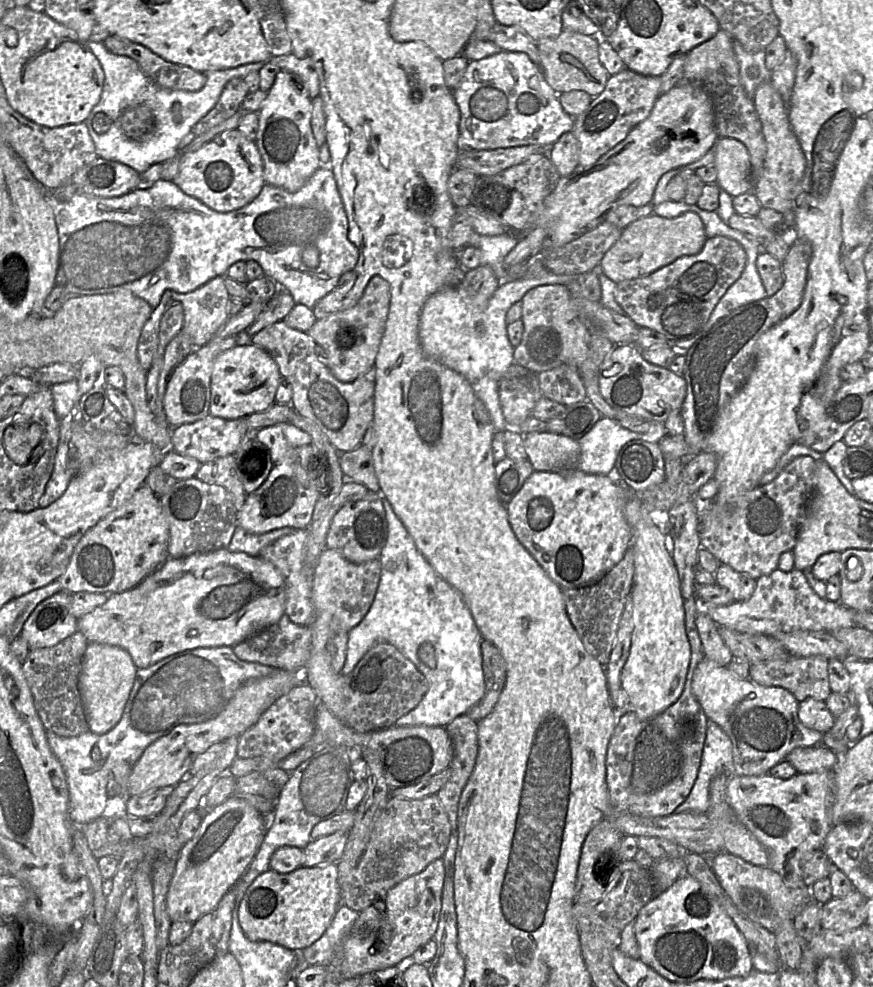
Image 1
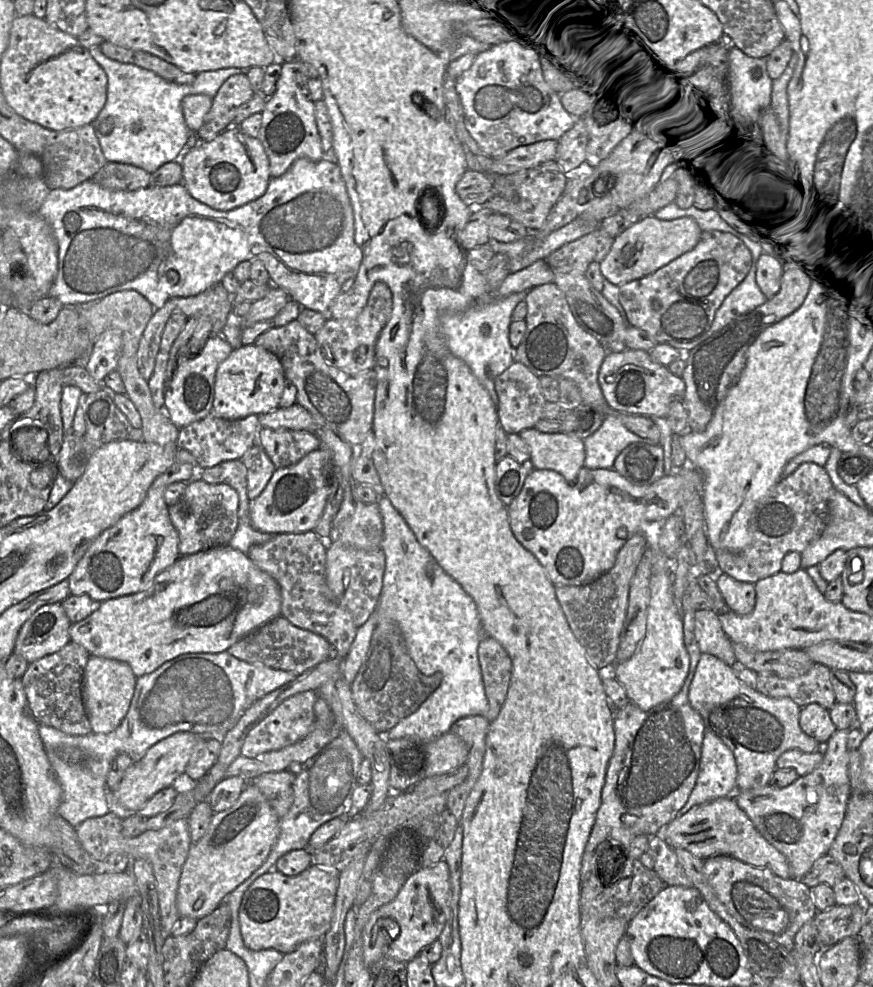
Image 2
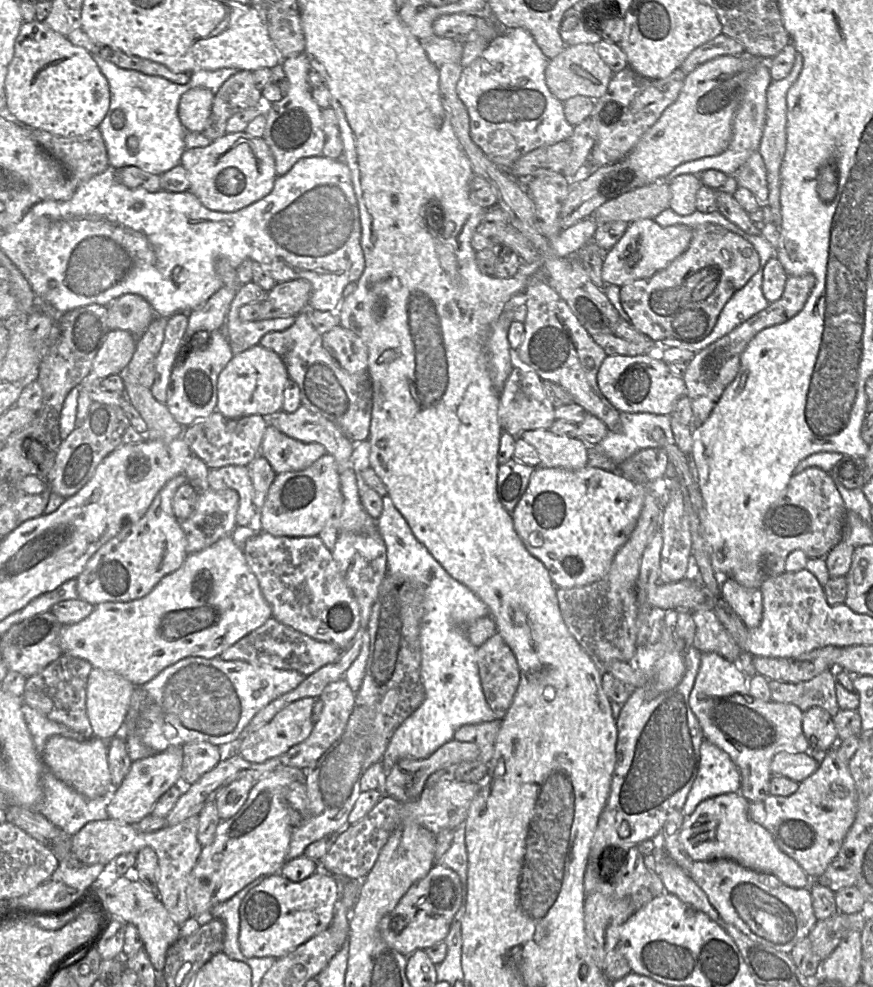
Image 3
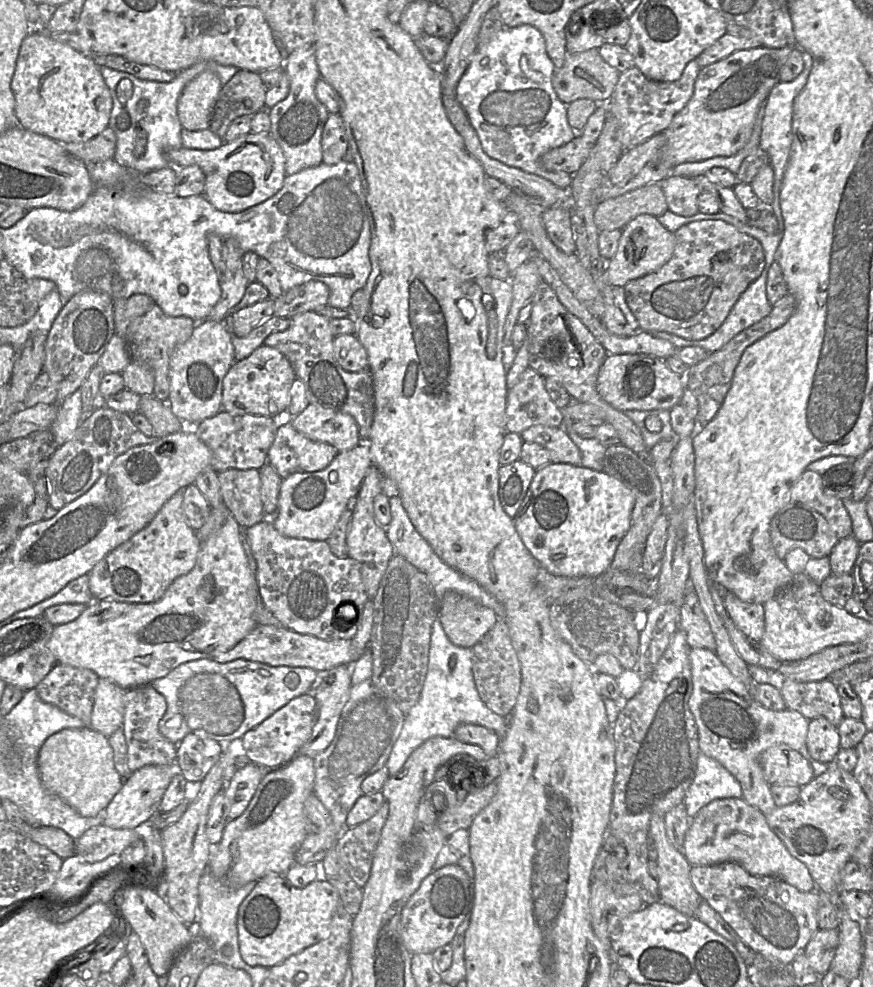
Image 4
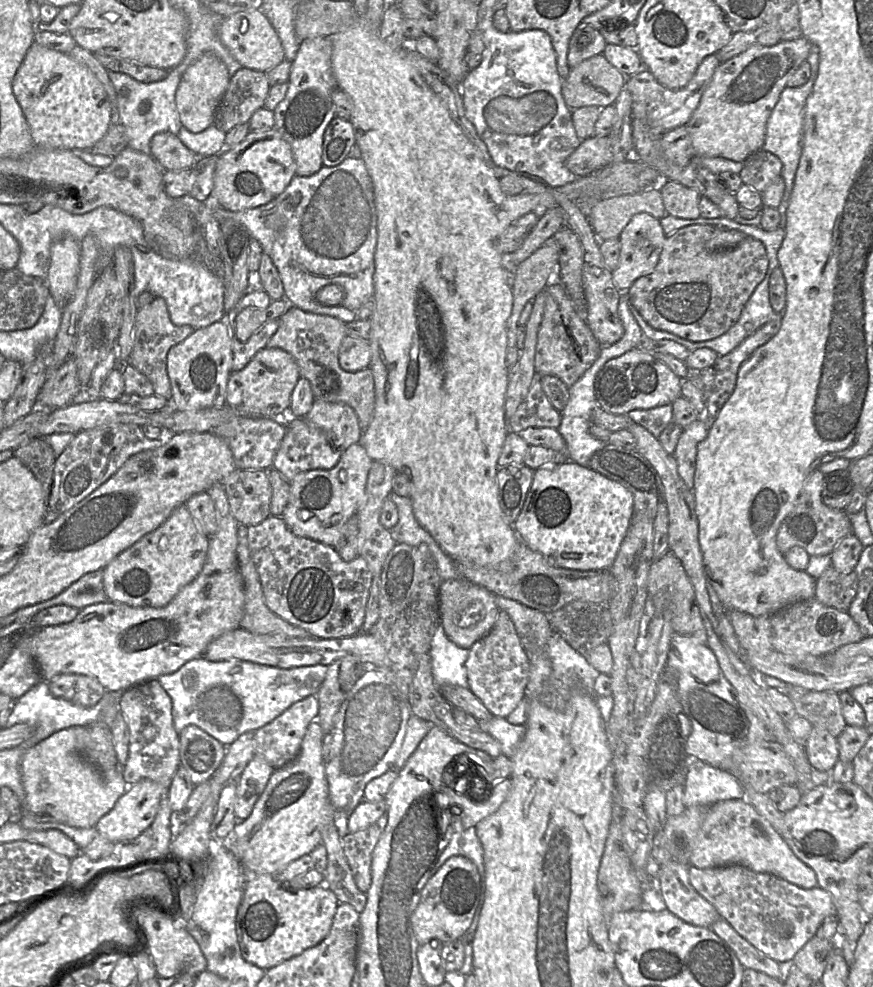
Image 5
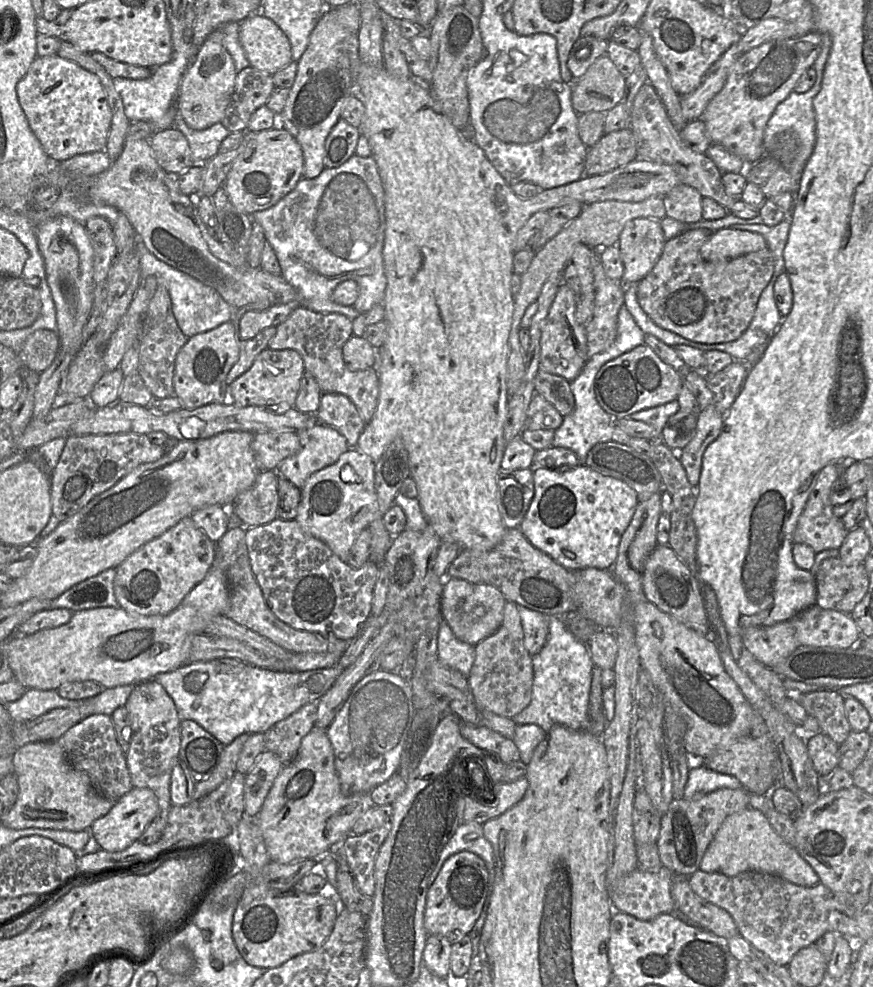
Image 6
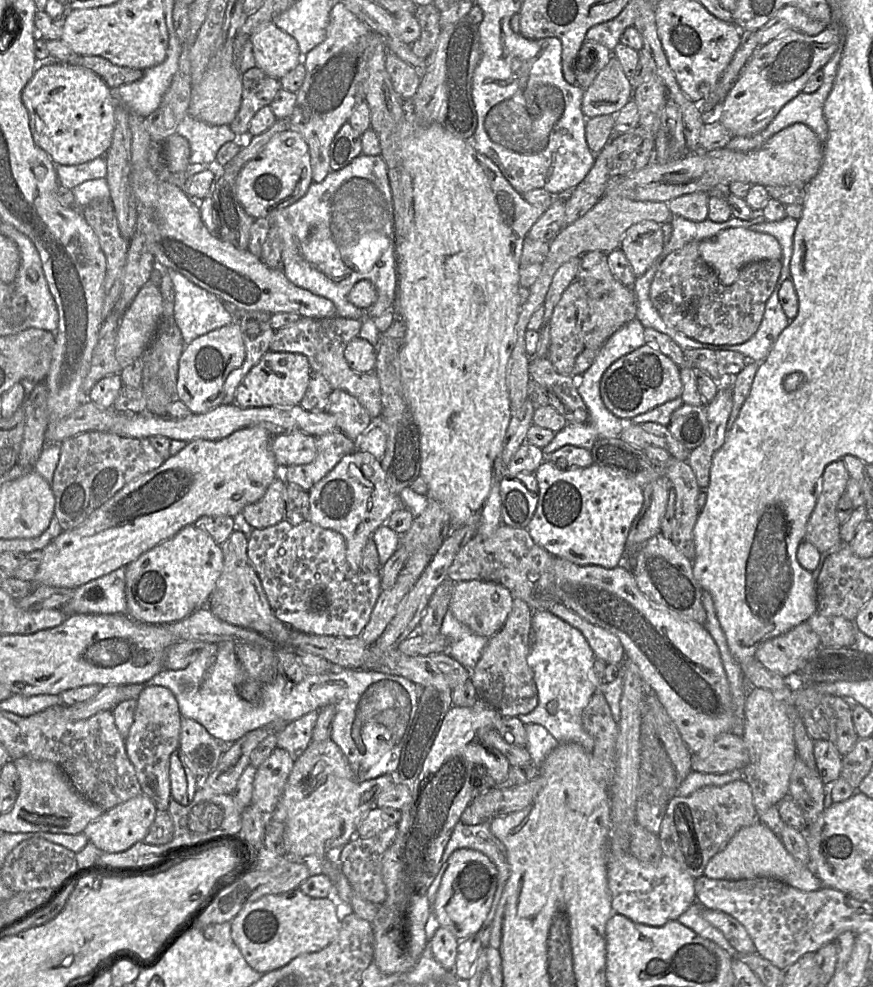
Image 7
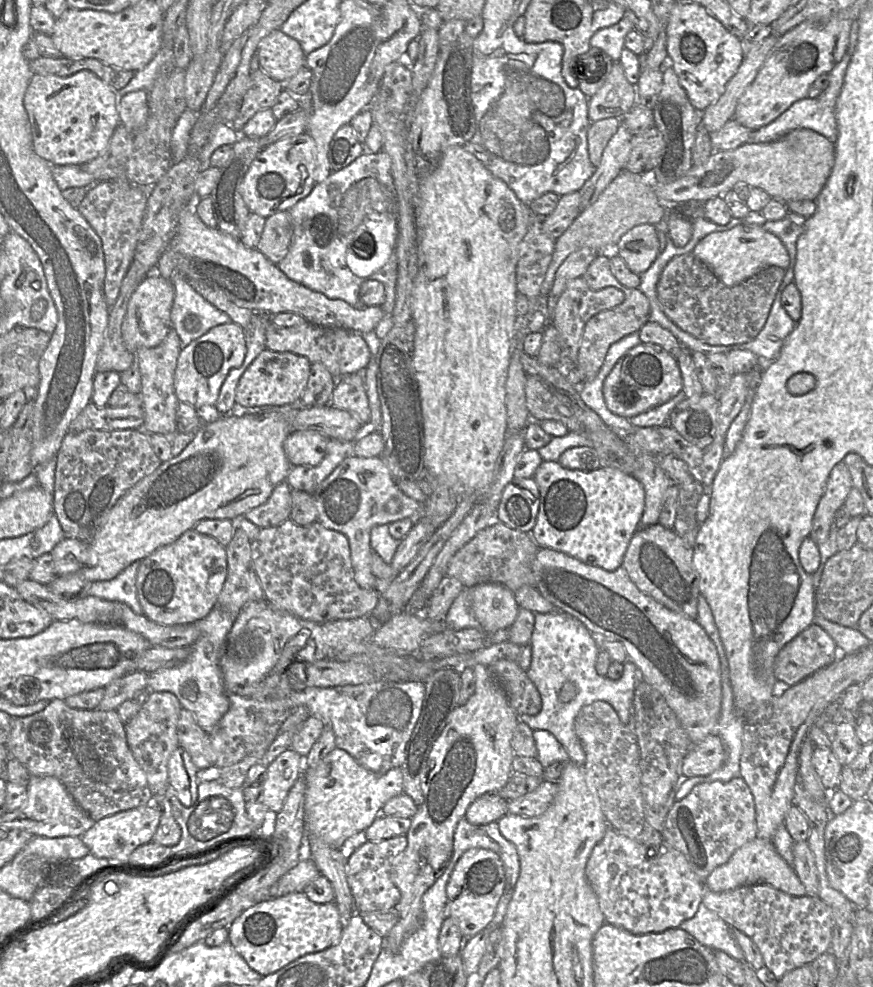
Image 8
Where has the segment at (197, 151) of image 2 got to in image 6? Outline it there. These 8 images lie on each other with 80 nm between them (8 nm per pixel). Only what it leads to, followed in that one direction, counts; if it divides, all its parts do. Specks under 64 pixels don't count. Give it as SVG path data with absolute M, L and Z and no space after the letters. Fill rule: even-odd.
M282 126L259 132L247 130L245 140L248 141L246 147L235 159L223 186L233 205L241 212L252 215L255 212L271 208L296 187L304 177L304 156L298 141ZM176 127L156 132L150 143L156 160L169 174L177 175L194 166L188 140Z

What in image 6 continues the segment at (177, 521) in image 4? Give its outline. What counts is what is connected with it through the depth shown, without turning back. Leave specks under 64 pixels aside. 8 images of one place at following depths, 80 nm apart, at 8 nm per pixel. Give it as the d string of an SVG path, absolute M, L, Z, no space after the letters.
M190 516L149 541L116 567L114 592L123 609L144 616L166 615L207 575L217 557L213 542Z

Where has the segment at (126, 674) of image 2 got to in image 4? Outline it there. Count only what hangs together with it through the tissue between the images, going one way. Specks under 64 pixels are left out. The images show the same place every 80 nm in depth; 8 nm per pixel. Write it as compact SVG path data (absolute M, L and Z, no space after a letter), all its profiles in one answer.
M99 678L91 714L92 729L109 737L122 727L125 691L115 683Z

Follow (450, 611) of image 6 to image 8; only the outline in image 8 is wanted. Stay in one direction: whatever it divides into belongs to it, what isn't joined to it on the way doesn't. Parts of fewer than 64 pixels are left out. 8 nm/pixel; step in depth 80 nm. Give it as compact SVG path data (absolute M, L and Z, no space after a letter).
M481 583L468 588L469 608L486 633L509 629L520 606L514 592L498 583Z

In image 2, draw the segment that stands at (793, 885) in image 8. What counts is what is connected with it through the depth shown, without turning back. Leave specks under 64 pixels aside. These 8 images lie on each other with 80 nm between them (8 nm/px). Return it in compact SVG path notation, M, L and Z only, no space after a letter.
M734 796L721 797L695 805L684 815L664 825L655 835L673 848L683 848L703 860L727 855L759 868L767 868L783 879L792 879L792 871L784 854L769 843L755 827Z

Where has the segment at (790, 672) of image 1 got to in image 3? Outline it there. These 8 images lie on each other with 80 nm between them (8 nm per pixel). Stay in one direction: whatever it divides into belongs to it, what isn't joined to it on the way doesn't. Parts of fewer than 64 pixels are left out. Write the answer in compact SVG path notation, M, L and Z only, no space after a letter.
M831 669L808 681L793 683L769 679L768 683L773 701L794 704L803 712L818 706L828 711L832 717L840 710Z

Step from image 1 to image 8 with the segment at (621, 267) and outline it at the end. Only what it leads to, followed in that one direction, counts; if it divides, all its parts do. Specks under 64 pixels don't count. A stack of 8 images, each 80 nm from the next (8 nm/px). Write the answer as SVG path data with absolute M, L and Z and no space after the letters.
M637 225L621 237L613 252L625 261L632 272L641 275L660 254L657 232L655 225Z

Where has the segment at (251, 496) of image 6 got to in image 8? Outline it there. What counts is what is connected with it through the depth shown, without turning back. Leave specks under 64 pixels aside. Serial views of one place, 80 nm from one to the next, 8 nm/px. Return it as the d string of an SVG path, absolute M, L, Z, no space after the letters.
M287 481L278 484L269 499L262 505L253 508L243 516L260 528L279 526L290 519L292 508L292 488Z

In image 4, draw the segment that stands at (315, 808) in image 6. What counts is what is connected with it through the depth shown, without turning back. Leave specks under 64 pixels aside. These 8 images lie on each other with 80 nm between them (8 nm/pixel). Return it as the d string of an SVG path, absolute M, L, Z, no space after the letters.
M298 754L285 766L265 770L244 813L224 828L219 844L210 843L208 870L223 884L238 889L268 875L285 875L309 835L305 801L314 794L314 759Z

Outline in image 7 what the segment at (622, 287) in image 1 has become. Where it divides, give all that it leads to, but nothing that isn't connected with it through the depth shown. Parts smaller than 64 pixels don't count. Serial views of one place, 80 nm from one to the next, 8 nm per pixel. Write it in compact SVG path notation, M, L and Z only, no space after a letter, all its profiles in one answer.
M691 241L663 259L650 285L650 300L668 326L690 338L717 345L742 344L758 330L781 268L780 260L751 262L741 268L733 284L723 285L700 255L699 242Z

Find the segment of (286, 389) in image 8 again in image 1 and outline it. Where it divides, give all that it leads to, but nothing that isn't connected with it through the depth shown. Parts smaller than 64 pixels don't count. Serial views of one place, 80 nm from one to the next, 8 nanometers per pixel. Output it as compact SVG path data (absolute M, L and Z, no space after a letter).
M252 342L235 345L222 352L214 361L210 379L209 414L223 419L237 419L267 410L275 403L281 377L277 363L267 351Z

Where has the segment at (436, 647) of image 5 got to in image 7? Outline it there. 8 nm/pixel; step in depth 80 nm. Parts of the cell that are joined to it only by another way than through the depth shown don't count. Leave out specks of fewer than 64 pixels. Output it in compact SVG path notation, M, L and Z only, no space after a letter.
M450 610L443 619L440 633L448 642L445 653L472 672L489 638L472 631L467 625L458 621Z

